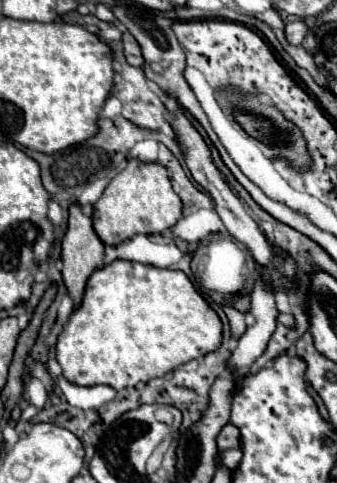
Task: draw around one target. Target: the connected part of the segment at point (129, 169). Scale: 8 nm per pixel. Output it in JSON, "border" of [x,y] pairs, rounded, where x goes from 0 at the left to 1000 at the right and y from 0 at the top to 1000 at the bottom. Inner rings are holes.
{"border":[[[383,329],[377,346],[347,358],[294,416],[276,424],[276,470],[318,507],[347,507],[401,482],[484,482],[537,453],[537,416],[507,387],[496,350],[472,337]]]}

